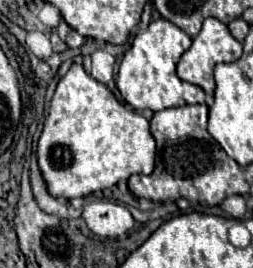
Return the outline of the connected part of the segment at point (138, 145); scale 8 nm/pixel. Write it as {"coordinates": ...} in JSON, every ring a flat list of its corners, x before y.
{"coordinates":[[72,64,56,86,50,114,38,140,38,166,48,194,66,200,84,198,96,190,112,188,132,174,150,174,154,170,156,144,148,126,146,118,118,102,80,64]]}

